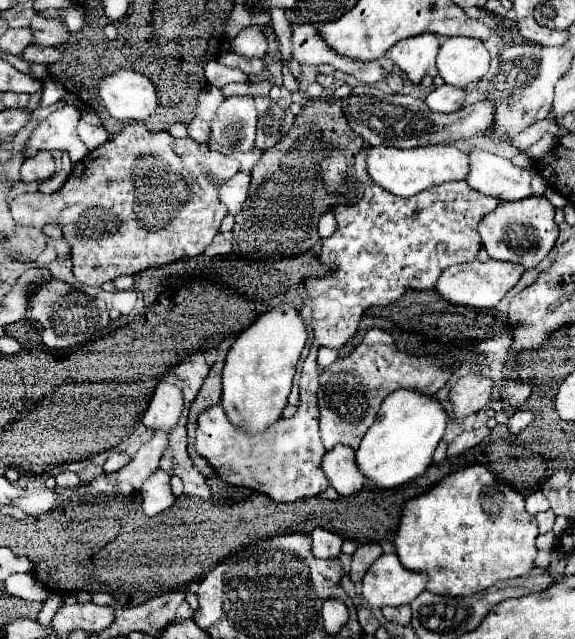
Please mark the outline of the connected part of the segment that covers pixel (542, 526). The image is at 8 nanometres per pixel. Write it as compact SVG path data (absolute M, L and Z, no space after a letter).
M551 510L541 512L541 514L537 514L537 522L539 522L539 534L545 534L545 532L549 532L553 528L555 514Z

